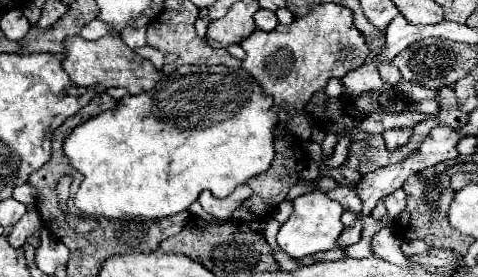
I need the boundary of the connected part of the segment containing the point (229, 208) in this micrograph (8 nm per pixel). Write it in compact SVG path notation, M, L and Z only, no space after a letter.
M241 184L235 188L233 194L229 194L227 198L215 198L211 192L203 192L199 196L199 204L203 206L203 210L219 220L229 218L247 198L251 196L251 188L247 184Z

